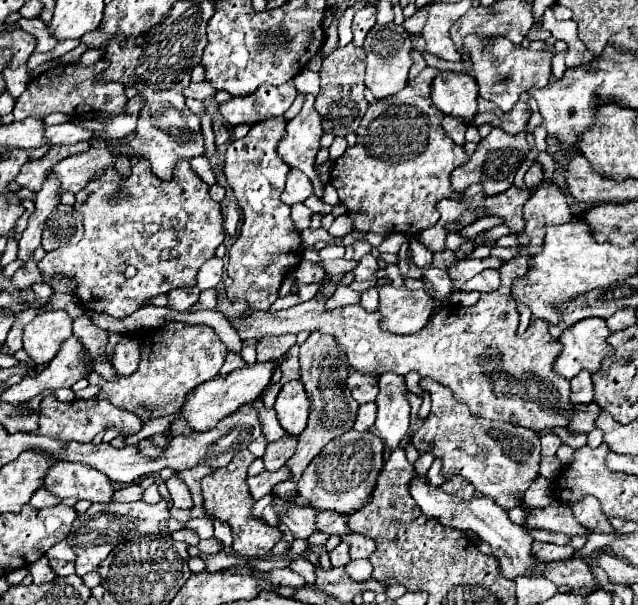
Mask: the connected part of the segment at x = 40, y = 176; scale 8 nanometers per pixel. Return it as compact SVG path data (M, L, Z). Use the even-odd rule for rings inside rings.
M75 143L69 147L51 147L51 151L47 151L41 159L29 161L23 165L21 173L17 175L17 185L27 187L31 191L39 191L41 189L41 181L45 181L45 177L51 173L53 165L59 163L61 159L65 159L67 155L75 155L75 153L83 153L89 149L89 143Z

